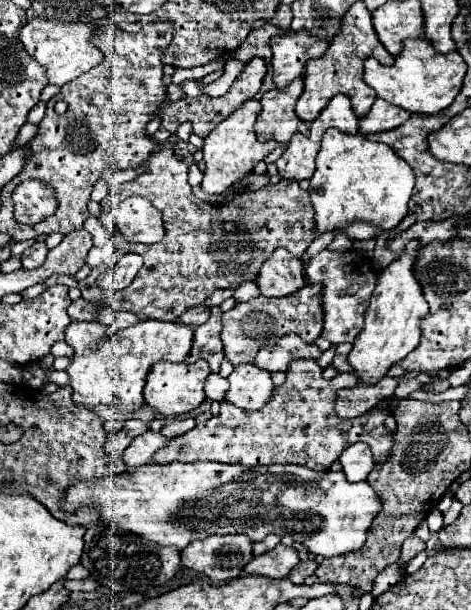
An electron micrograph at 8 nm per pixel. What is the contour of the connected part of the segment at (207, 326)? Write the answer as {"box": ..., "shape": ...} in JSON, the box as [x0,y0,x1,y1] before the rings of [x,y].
{"box":[185,308,223,372],"shape":[[[213,308],[209,320],[195,328],[193,346],[185,360],[195,362],[197,358],[205,358],[211,370],[219,372],[219,364],[223,360],[223,344],[221,344],[219,332],[221,332],[221,310]]]}

